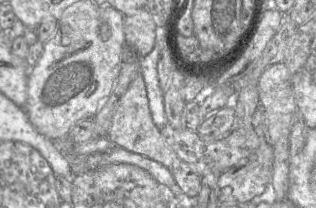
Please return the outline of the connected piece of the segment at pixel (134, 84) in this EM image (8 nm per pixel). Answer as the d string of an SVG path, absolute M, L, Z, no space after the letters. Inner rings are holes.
M141 73L130 83L115 107L107 137L116 146L127 151L143 155L168 169L181 161L175 152L165 143L160 130L155 126L149 109L146 87Z

